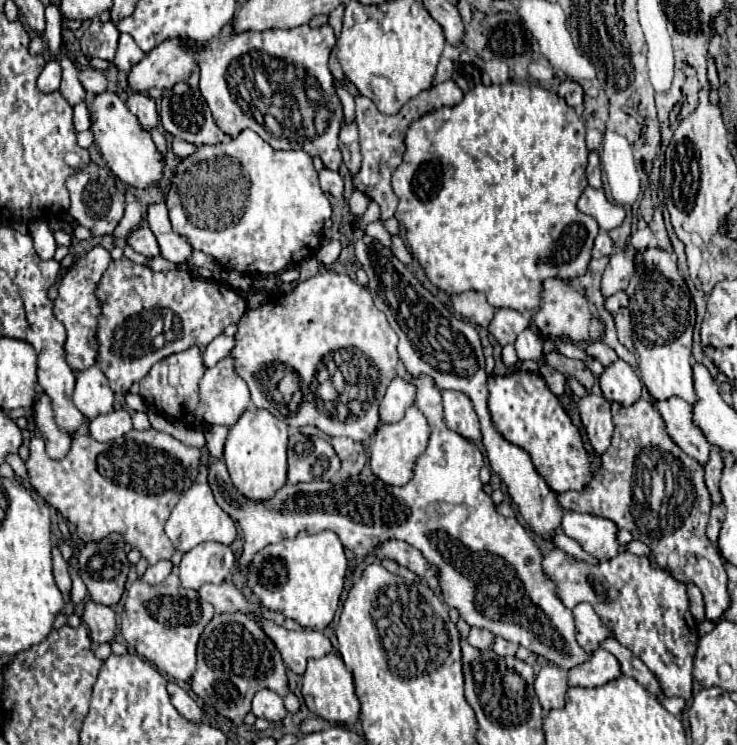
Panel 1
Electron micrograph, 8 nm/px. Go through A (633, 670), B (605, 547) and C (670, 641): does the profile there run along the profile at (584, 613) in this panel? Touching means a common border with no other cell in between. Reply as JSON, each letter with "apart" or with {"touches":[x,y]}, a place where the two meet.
{"A":{"touches":[603,639]},"B":"apart","C":{"touches":[596,613]}}

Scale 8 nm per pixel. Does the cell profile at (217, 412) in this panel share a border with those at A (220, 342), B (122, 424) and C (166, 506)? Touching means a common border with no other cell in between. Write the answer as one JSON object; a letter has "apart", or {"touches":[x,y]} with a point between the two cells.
{"A":{"touches":[217,362]},"B":"apart","C":"apart"}

